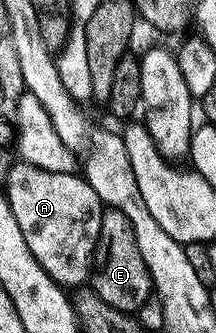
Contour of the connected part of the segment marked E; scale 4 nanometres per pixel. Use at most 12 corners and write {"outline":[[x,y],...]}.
{"outline":[[103,212],[89,287],[105,305],[138,312],[151,274],[129,217]]}

